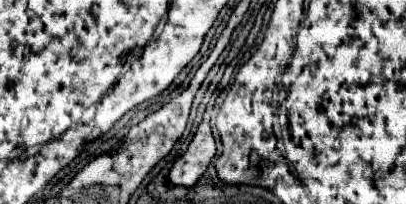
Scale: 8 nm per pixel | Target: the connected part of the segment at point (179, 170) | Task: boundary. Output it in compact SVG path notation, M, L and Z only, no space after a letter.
M203 119L187 151L173 163L169 171L171 183L181 187L193 187L201 179L201 175L207 171L211 159L215 157L215 151L217 147L215 147L209 119Z

